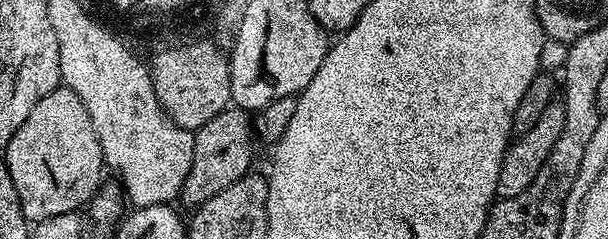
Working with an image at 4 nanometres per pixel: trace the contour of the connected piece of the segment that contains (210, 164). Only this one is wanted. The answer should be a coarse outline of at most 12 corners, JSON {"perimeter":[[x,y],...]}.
{"perimeter":[[227,106],[193,133],[181,203],[197,206],[251,171],[255,133]]}

